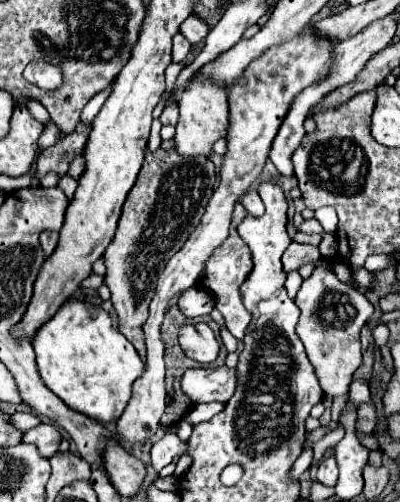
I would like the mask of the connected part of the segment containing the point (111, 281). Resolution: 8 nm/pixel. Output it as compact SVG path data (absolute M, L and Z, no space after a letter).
M160 147L154 153L146 153L138 179L126 197L116 237L104 251L106 285L118 313L120 333L136 347L142 359L146 357L142 325L148 319L148 305L156 293L158 275L200 223L214 193L214 183L216 173L208 157L182 157L174 149L166 151Z

